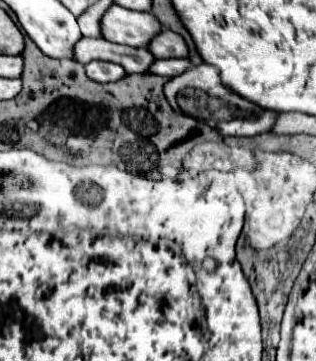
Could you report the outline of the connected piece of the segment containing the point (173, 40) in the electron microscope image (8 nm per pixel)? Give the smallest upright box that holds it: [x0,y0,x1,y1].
[149,31,189,59]

